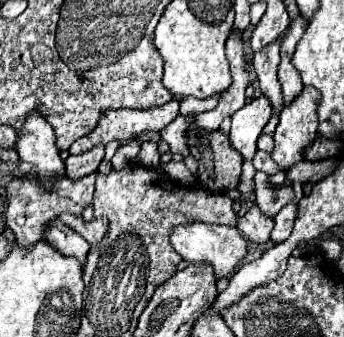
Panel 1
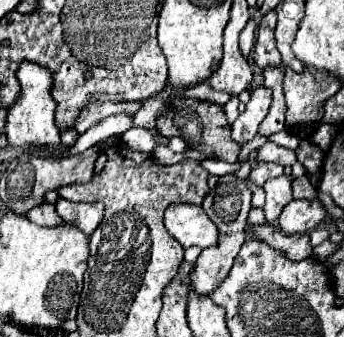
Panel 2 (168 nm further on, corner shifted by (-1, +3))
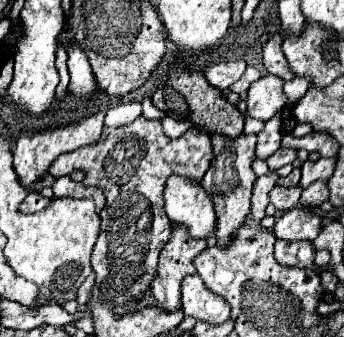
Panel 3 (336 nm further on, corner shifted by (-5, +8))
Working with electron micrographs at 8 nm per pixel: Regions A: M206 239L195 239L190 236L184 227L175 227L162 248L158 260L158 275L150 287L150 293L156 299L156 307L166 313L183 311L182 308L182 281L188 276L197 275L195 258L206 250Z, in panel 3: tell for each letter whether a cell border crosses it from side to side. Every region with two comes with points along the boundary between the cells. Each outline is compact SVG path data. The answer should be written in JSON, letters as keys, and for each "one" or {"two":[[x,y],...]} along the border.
{"A":"one"}

